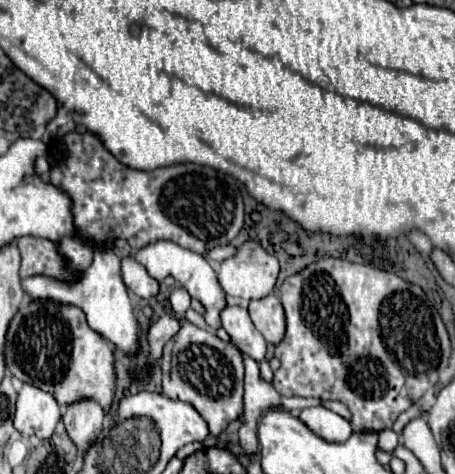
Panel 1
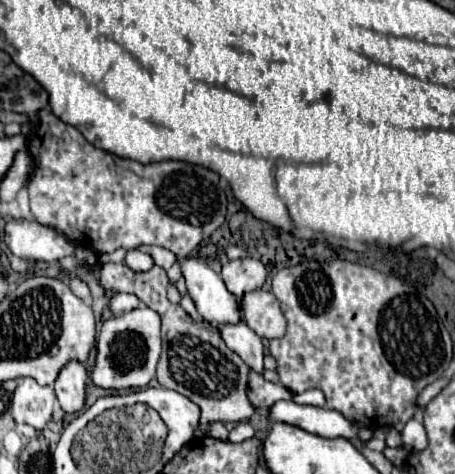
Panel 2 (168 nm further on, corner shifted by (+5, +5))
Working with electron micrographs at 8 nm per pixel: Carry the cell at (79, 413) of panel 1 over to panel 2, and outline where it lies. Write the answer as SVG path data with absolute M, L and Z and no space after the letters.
M69 361L55 379L55 393L61 407L67 413L77 413L85 405L85 379L87 365L81 361Z

